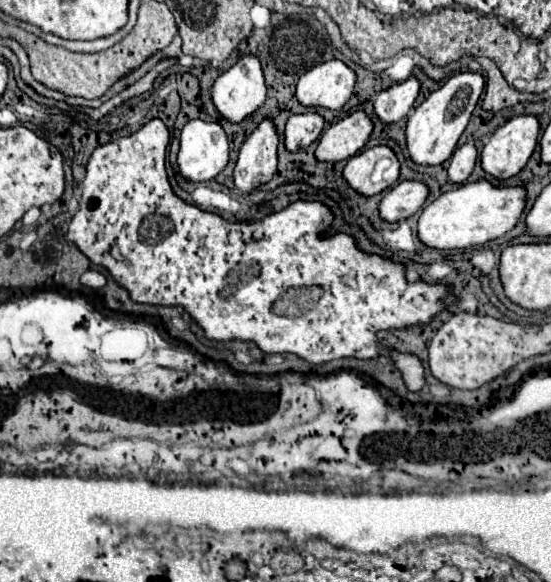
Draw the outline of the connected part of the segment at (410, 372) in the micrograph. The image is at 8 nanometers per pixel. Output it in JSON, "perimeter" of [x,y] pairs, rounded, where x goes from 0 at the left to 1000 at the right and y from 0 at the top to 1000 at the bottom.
{"perimeter":[[[710,603],[710,620],[728,641],[739,672],[764,672],[764,665],[771,662],[771,634],[764,627],[764,617],[746,617],[746,607]]]}

